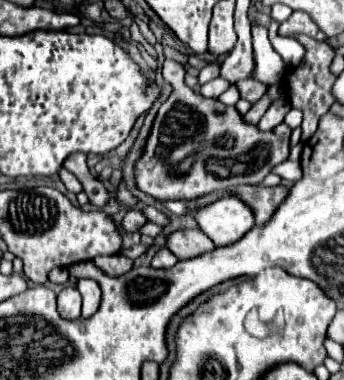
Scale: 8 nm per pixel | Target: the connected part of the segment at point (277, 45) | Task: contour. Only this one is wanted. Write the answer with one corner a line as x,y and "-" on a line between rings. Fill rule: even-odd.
271,19
271,24
268,28
269,40
274,50
280,54
285,64
290,67
298,65
305,54
305,48
297,41
291,40
288,37
281,37
277,30
279,24

